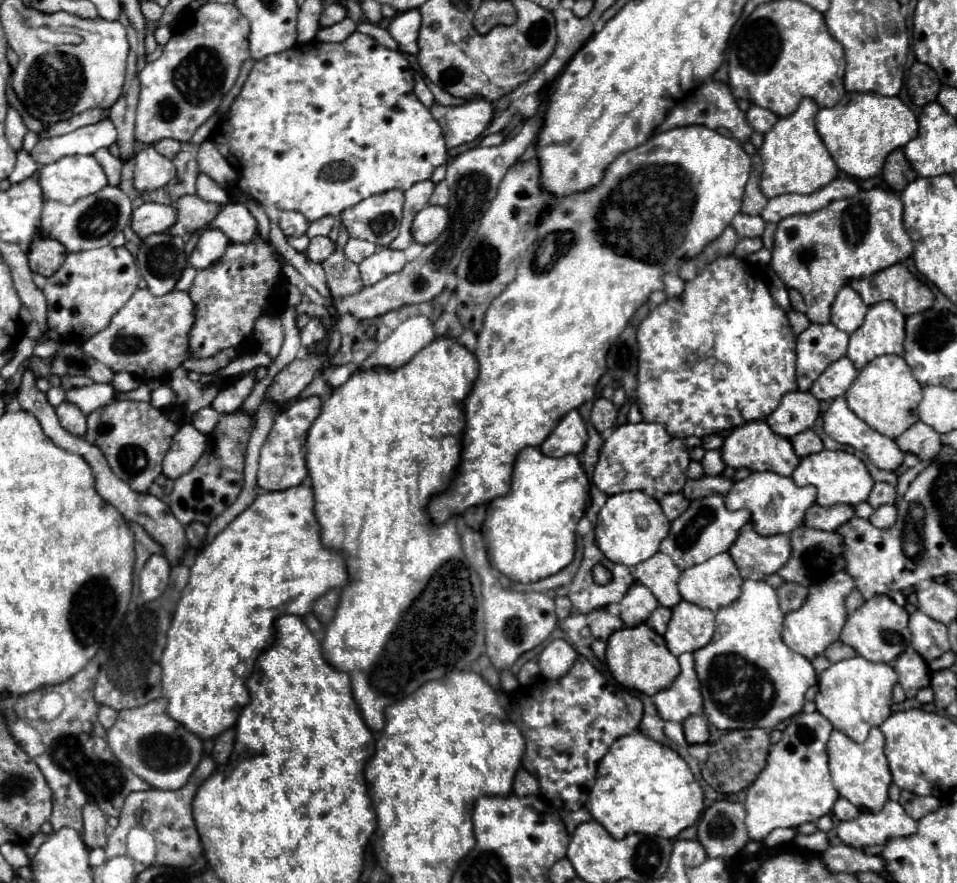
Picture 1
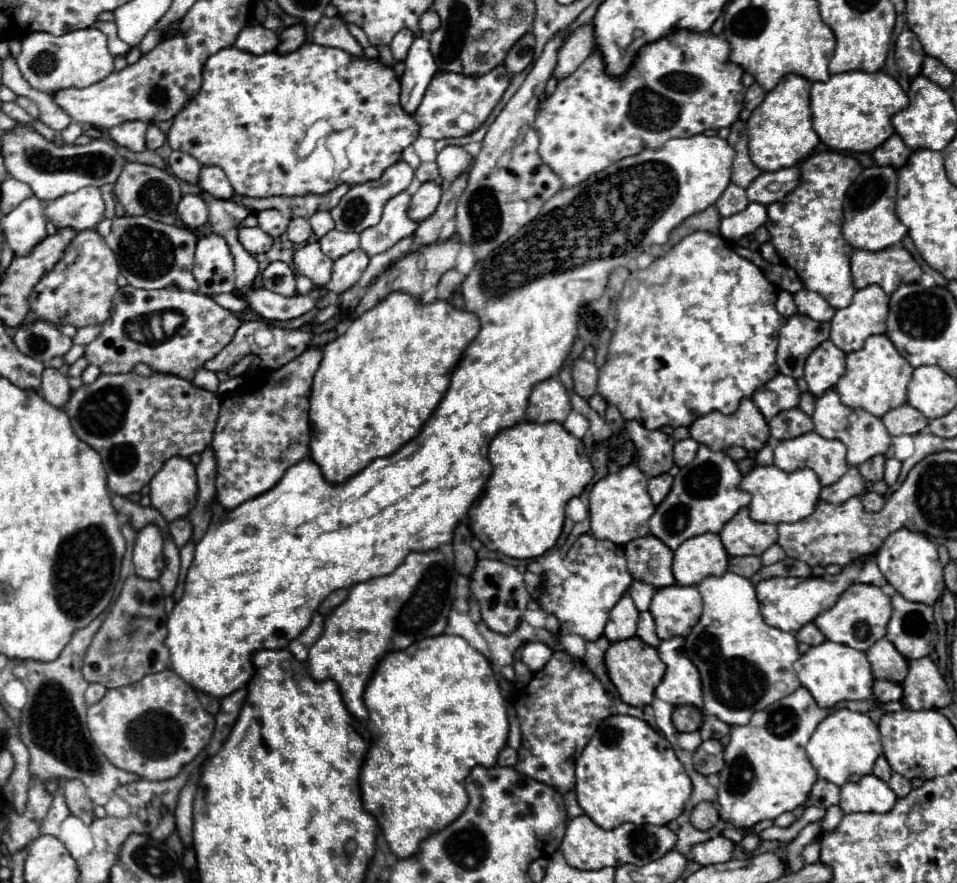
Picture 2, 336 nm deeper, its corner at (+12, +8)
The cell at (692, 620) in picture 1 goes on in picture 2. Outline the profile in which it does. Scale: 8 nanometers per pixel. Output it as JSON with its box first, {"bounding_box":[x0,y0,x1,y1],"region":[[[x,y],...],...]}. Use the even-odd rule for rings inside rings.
{"bounding_box":[650,586,702,640],"region":[[[666,586],[656,590],[650,604],[656,622],[656,634],[666,640],[672,636],[688,636],[692,624],[700,618],[702,600],[696,586]]]}

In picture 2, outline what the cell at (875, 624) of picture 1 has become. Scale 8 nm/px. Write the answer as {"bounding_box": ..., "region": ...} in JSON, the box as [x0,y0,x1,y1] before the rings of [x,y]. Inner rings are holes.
{"bounding_box":[814,584,892,652],"region":[[[852,584],[848,590],[840,594],[836,604],[824,612],[820,612],[814,618],[814,624],[820,628],[820,632],[826,636],[826,640],[846,644],[850,648],[866,652],[872,644],[876,644],[884,634],[886,626],[892,614],[892,604],[890,598],[880,592],[878,586],[874,584]]]}

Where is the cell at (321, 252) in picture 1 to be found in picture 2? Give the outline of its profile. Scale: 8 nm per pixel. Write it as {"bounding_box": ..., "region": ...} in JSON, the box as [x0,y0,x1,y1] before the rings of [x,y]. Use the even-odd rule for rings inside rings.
{"bounding_box":[286,218,312,246],"region":[[[292,218],[290,224],[288,224],[286,234],[288,234],[290,242],[294,242],[294,244],[300,246],[300,244],[308,242],[308,238],[312,234],[312,228],[310,228],[310,224],[308,224],[306,218]]]}

